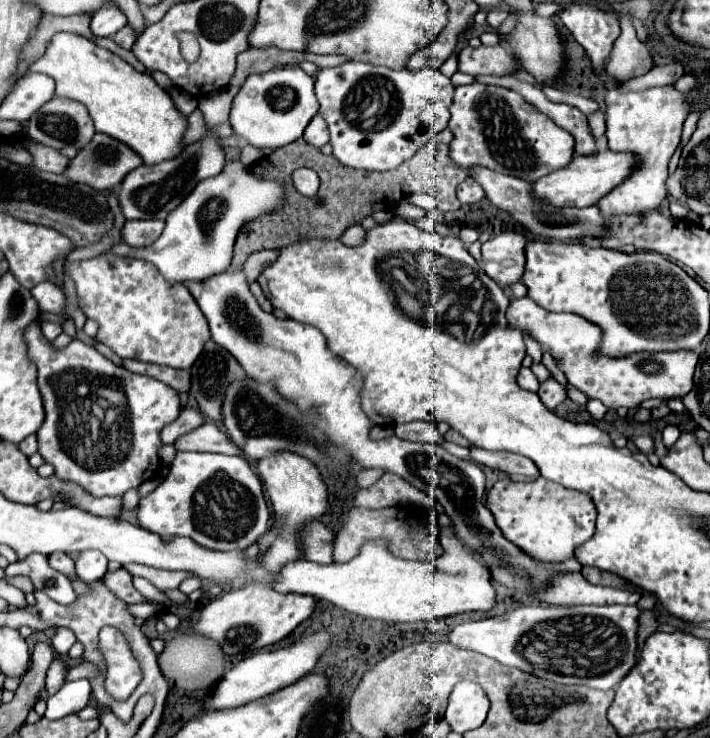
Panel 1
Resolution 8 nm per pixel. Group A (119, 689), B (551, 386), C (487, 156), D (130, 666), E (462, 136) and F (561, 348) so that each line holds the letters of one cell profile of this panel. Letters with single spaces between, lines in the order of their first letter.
A D
B
C E
F

